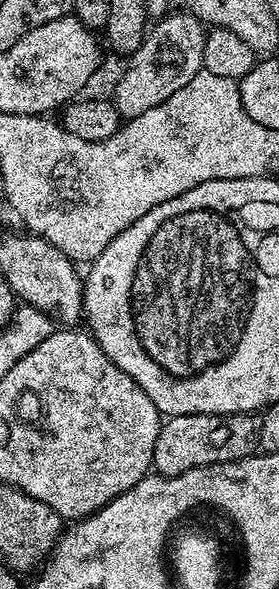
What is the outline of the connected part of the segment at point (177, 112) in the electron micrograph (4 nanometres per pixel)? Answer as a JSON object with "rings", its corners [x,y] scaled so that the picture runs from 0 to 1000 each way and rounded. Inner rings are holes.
{"rings":[[[717,122],[699,126],[674,141],[634,148],[606,166],[563,173],[530,190],[459,202],[405,231],[384,233],[369,239],[305,239],[219,217],[211,222],[211,367],[204,367],[211,370],[211,404],[326,404],[326,440],[337,443],[434,392],[470,385],[487,374],[556,350],[738,307],[892,301],[892,289],[907,292],[907,285],[943,272],[943,228],[928,224],[939,216],[935,211],[892,204],[892,197],[857,170],[857,151],[832,134]]]}

